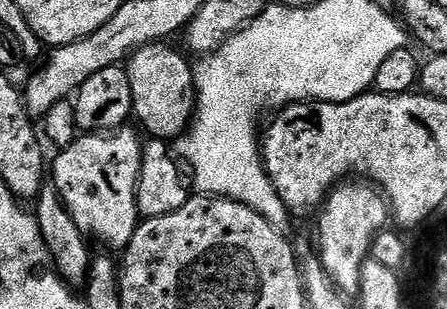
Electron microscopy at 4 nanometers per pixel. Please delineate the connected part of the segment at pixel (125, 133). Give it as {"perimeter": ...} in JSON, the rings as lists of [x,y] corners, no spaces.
{"perimeter":[[[123,127],[109,135],[79,136],[52,161],[52,188],[60,195],[64,207],[68,207],[76,227],[95,242],[111,245],[117,251],[126,250],[140,224],[138,180],[144,141],[135,133],[130,127]]]}

